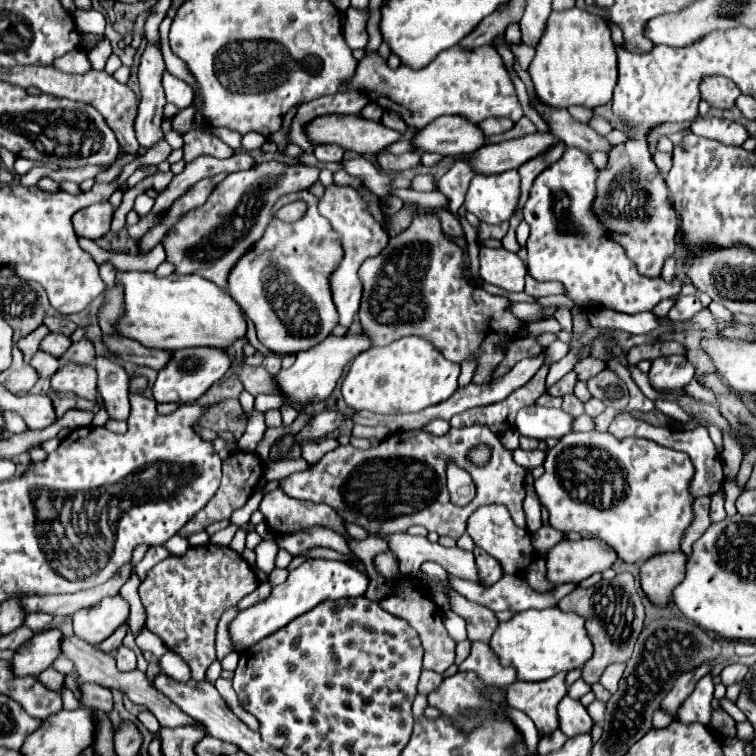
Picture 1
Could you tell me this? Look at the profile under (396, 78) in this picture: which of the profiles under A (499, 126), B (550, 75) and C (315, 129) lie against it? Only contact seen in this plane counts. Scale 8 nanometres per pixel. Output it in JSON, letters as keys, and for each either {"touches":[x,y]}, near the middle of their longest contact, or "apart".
{"A":{"touches":[497,117]},"B":"apart","C":{"touches":[391,128]}}

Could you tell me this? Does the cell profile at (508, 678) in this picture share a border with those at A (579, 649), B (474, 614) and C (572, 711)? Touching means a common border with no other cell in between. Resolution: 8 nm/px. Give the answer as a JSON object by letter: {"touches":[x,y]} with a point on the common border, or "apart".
{"A":{"touches":[501,663]},"B":{"touches":[481,641]},"C":"apart"}

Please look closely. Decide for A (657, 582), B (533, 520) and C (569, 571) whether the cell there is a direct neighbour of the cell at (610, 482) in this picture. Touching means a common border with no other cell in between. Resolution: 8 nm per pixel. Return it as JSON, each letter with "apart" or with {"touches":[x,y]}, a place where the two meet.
{"A":{"touches":[658,554]},"B":{"touches":[536,493]},"C":{"touches":[604,543]}}

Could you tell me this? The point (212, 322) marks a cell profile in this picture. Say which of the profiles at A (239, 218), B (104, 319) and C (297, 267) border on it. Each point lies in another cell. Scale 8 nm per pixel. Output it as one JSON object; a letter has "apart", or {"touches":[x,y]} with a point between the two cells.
{"A":{"touches":[201,276]},"B":{"touches":[124,307]},"C":{"touches":[234,300]}}

